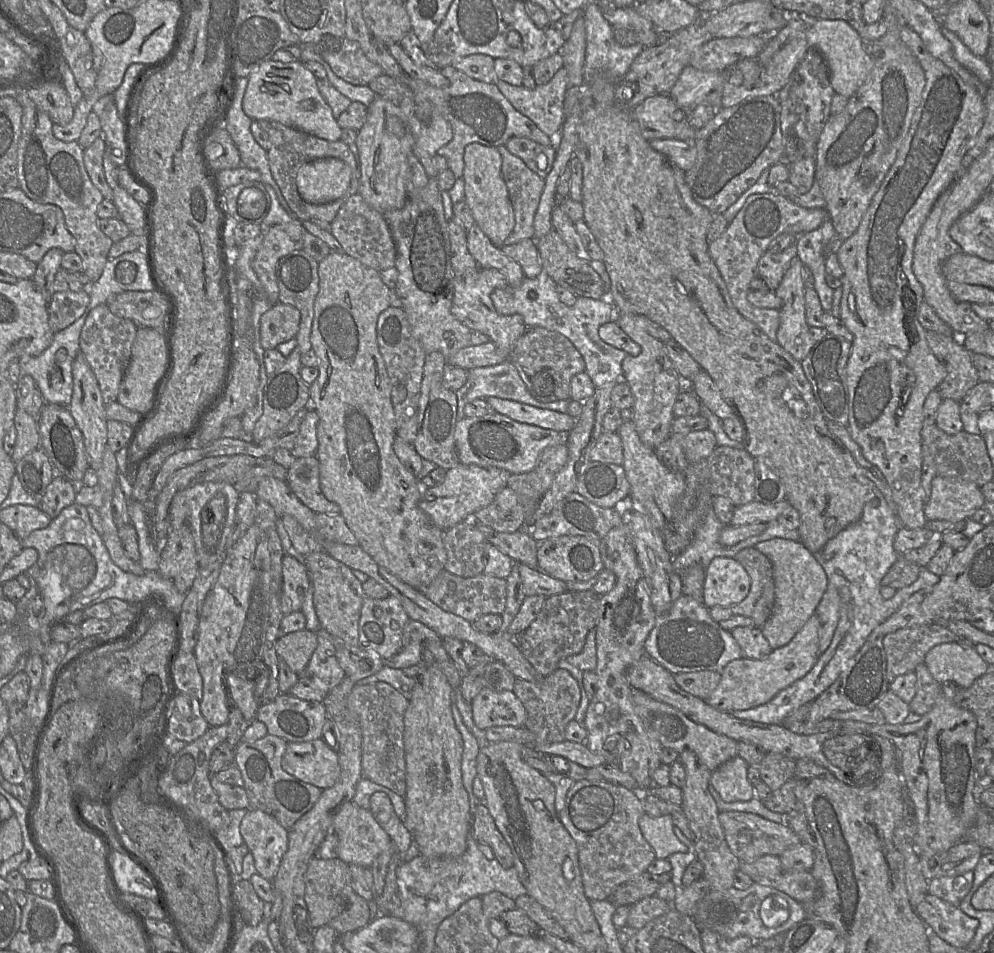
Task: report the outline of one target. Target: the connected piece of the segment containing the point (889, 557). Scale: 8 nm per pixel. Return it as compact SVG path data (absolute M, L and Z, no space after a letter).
M873 486L871 491L871 499L873 497L879 498L880 505L878 507L872 507L870 500L868 500L864 505L861 518L840 531L835 537L830 539L818 553L814 554L826 573L828 583L834 586L840 595L840 617L830 645L819 656L812 669L804 677L782 689L765 704L747 710L729 712L735 718L766 725L782 724L790 713L804 704L813 702L819 695L828 689L838 678L845 666L859 652L871 632L895 613L911 595L921 589L929 588L940 581L938 575L933 574L926 567L921 567L918 579L911 585L897 590L891 599L884 599L881 596L881 580L900 556L894 549L894 539L900 528L900 522L895 510L890 508L884 495L875 486Z

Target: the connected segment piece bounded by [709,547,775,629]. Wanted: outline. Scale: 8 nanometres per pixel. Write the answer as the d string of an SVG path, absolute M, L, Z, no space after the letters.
M754 547L742 549L734 559L744 567L750 577L748 595L736 605L710 608L710 616L717 623L733 616L749 617L754 621L754 627L761 629L771 616L775 601L772 563Z

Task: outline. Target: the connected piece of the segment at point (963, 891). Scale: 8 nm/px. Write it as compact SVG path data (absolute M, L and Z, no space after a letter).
M966 872L955 877L941 877L929 881L928 893L958 906L973 885L974 873Z

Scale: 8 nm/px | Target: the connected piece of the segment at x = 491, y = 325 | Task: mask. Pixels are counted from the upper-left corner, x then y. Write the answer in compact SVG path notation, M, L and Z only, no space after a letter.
M478 268L471 275L454 277L454 295L451 313L471 331L487 335L501 353L507 356L508 360L514 345L525 334L528 327L525 325L521 315L501 315L496 311L491 300L491 294L495 289L507 286L508 283L505 275L494 268Z

